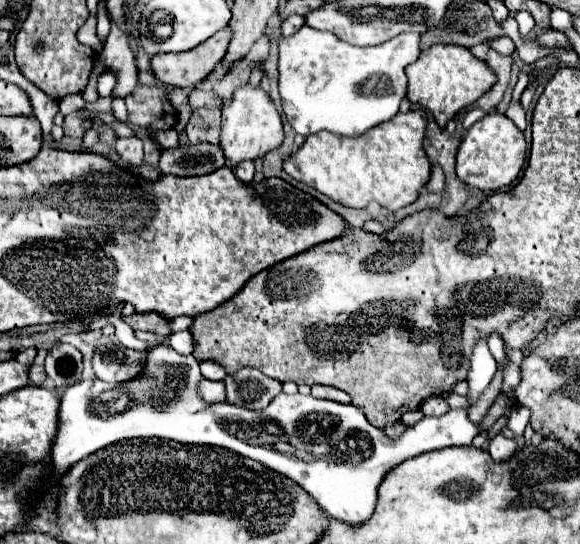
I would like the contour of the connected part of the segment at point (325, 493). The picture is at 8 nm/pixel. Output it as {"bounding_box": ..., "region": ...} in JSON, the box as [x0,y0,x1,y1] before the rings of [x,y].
{"bounding_box":[51,346,481,526],"region":[[[155,346],[151,352],[147,352],[149,360],[145,360],[145,376],[141,380],[131,380],[129,384],[107,384],[101,380],[81,380],[73,386],[69,386],[61,394],[59,402],[59,426],[57,436],[51,442],[51,474],[53,478],[63,476],[75,462],[89,456],[91,452],[97,452],[113,442],[125,440],[125,438],[167,438],[181,444],[209,444],[209,446],[223,446],[227,450],[233,450],[241,456],[253,458],[263,462],[269,468],[275,468],[275,472],[285,474],[293,482],[297,482],[301,488],[305,488],[317,504],[335,520],[341,520],[349,526],[359,526],[367,522],[373,516],[375,504],[377,504],[377,490],[397,464],[415,458],[419,454],[441,450],[449,446],[469,446],[473,438],[481,432],[481,428],[467,418],[467,408],[449,410],[441,418],[425,416],[415,426],[407,428],[407,432],[395,440],[391,440],[383,430],[371,426],[363,414],[361,408],[353,404],[339,404],[331,400],[319,400],[303,394],[279,394],[265,410],[247,410],[237,408],[229,402],[215,404],[213,408],[205,408],[201,404],[195,382],[193,382],[193,368],[199,368],[199,362],[193,354],[183,356],[177,354],[171,346]]]}

